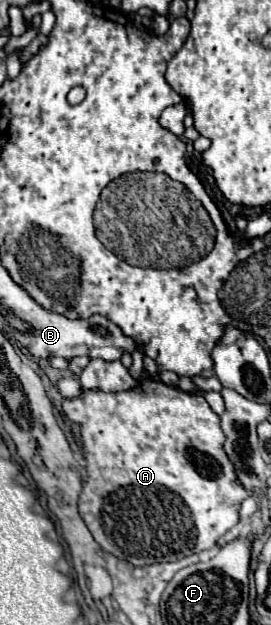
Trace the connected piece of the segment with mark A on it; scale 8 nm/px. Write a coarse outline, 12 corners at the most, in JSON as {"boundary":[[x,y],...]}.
{"boundary":[[203,396],[63,400],[79,514],[133,566],[213,548],[249,490]]}

